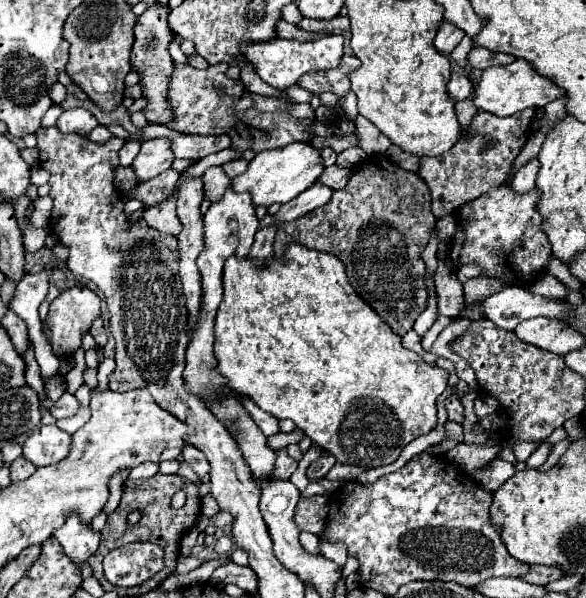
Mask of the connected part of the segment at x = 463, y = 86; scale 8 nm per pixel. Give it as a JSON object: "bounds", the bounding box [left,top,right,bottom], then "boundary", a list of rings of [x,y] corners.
{"bounds":[448,72,472,102],"boundary":[[[454,72],[454,74],[450,76],[448,94],[450,94],[456,102],[468,98],[468,96],[470,96],[470,90],[472,90],[472,84],[470,84],[470,80],[468,80],[464,74],[456,74],[456,72]]]}

